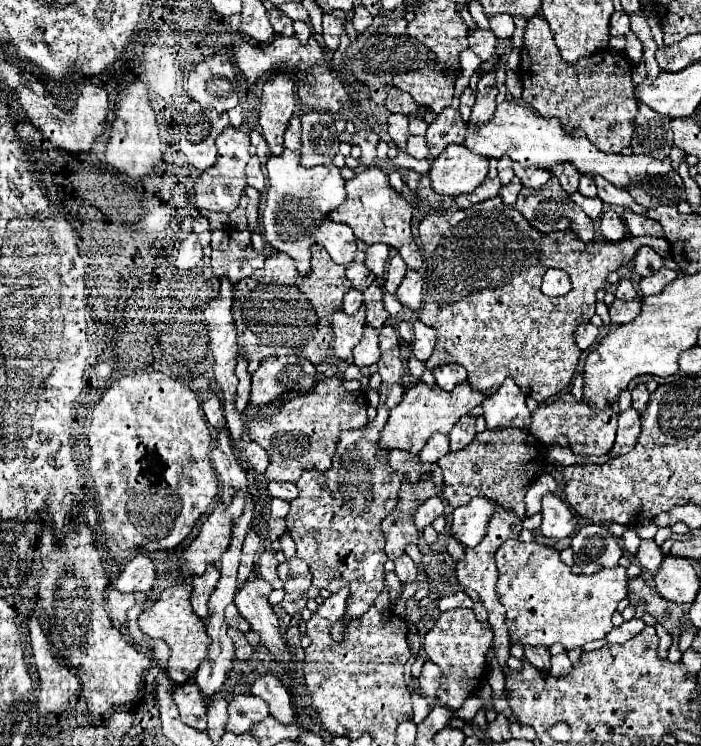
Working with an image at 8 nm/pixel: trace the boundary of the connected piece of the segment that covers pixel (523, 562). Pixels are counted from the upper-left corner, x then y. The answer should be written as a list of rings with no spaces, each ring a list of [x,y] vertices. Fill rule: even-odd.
[[[506,541],[496,551],[496,565],[502,569],[506,629],[512,643],[544,645],[562,643],[566,651],[582,647],[588,641],[604,639],[612,625],[612,613],[628,595],[628,577],[624,567],[602,569],[594,575],[574,575],[560,561],[560,553],[540,543]]]

